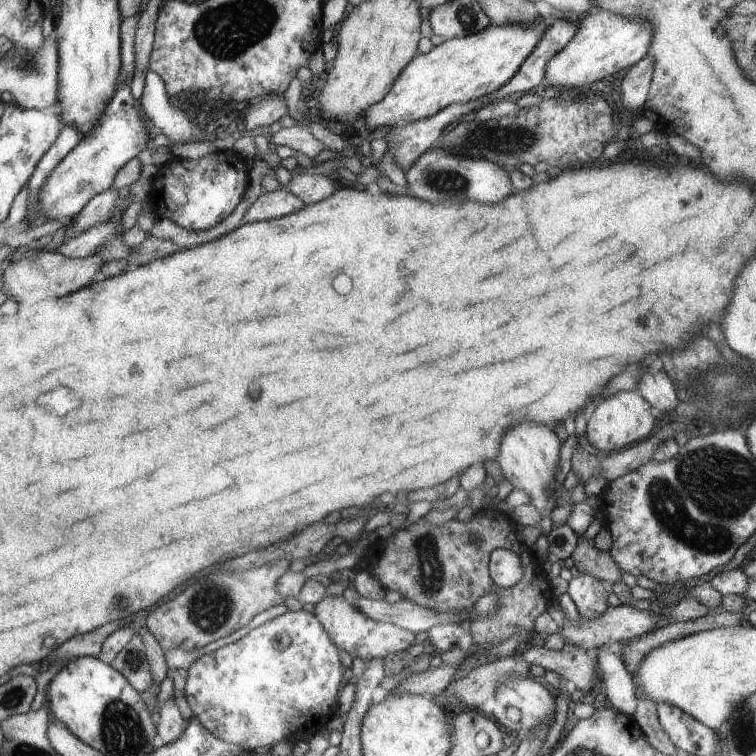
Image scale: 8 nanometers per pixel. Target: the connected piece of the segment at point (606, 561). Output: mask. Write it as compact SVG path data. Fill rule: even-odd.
M578 536L578 540L571 558L581 573L596 577L610 586L622 581L620 567L609 552L599 551L593 540L583 540L582 536Z

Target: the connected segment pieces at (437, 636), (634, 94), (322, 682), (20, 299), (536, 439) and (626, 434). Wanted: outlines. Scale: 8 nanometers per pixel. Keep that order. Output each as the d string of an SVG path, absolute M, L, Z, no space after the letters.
M442 623L429 628L426 645L437 654L460 648L472 650L473 636L467 628L456 623Z
M647 54L628 69L622 80L623 110L628 111L629 115L636 114L636 110L646 102L653 66L654 59Z
M310 608L296 612L288 609L253 628L240 640L201 656L187 672L183 689L193 717L201 721L214 737L252 752L267 751L274 746L278 732L284 728L282 720L290 722L294 710L298 710L298 714L312 714L312 724L321 731L326 730L322 726L329 722L330 706L334 704L342 680L338 647Z
M37 252L33 258L23 258L5 267L3 271L4 294L10 296L18 303L37 303L49 298L65 297L75 293L81 288L92 284L94 276L106 261L94 253L83 259L70 258L62 252Z
M525 421L512 427L503 436L499 458L496 459L505 479L512 484L513 488L526 492L530 497L529 502L543 514L549 514L556 506L556 494L552 486L556 484L560 444L562 442L550 427Z
M620 391L613 396L605 398L595 407L595 411L592 413L590 421L587 423L587 432L585 433L588 442L594 448L598 448L600 455L610 454L614 451L618 451L624 446L634 445L636 438L644 438L648 436L650 432L654 430L654 418L650 416L650 404L643 395L636 395L633 391Z

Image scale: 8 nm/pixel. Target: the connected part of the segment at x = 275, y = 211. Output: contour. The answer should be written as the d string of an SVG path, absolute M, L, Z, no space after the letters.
M285 188L265 192L246 211L246 222L267 221L298 212L305 202Z

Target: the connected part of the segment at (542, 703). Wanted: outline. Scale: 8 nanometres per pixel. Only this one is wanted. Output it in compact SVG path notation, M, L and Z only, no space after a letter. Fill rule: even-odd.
M507 677L500 683L499 690L495 696L494 710L491 717L500 722L504 728L515 735L520 730L529 732L538 725L552 725L556 718L556 700L554 696L538 682L530 677Z

